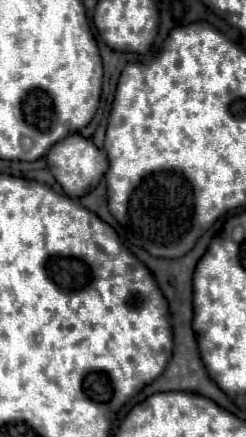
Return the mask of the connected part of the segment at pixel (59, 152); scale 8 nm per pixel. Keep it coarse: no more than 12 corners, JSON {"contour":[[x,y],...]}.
{"contour":[[80,134],[66,136],[46,156],[68,198],[96,188],[106,152]]}

